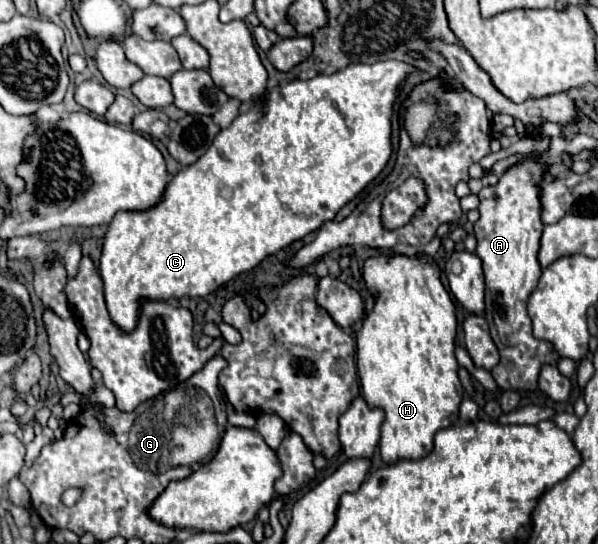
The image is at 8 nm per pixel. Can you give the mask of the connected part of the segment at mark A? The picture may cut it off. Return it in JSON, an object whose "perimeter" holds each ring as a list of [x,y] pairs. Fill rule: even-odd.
{"perimeter":[[[534,159],[524,161],[506,171],[500,181],[480,191],[480,219],[474,223],[478,239],[476,253],[484,263],[486,275],[486,311],[490,336],[500,351],[500,363],[492,367],[492,377],[500,389],[528,389],[538,387],[538,373],[544,363],[554,363],[554,349],[550,343],[532,335],[526,303],[534,293],[542,267],[538,263],[542,221],[538,183],[546,167]]]}

